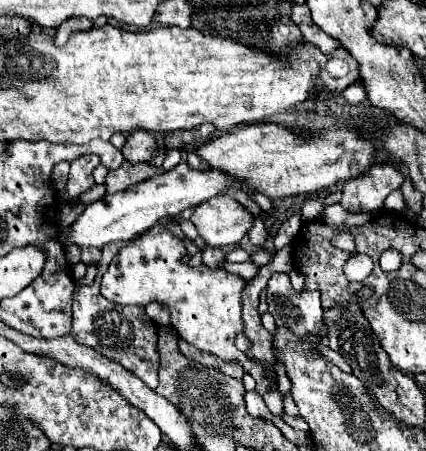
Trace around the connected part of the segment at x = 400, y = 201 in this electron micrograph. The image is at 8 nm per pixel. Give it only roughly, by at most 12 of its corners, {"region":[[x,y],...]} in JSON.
{"region":[[400,189],[389,194],[384,201],[387,209],[403,211],[406,203]]}

